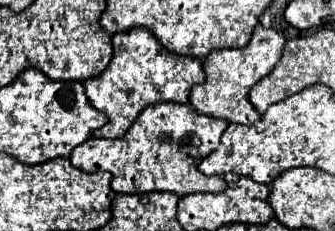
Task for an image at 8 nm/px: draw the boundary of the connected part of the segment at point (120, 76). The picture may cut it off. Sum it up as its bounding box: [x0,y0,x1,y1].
[84,27,204,137]

